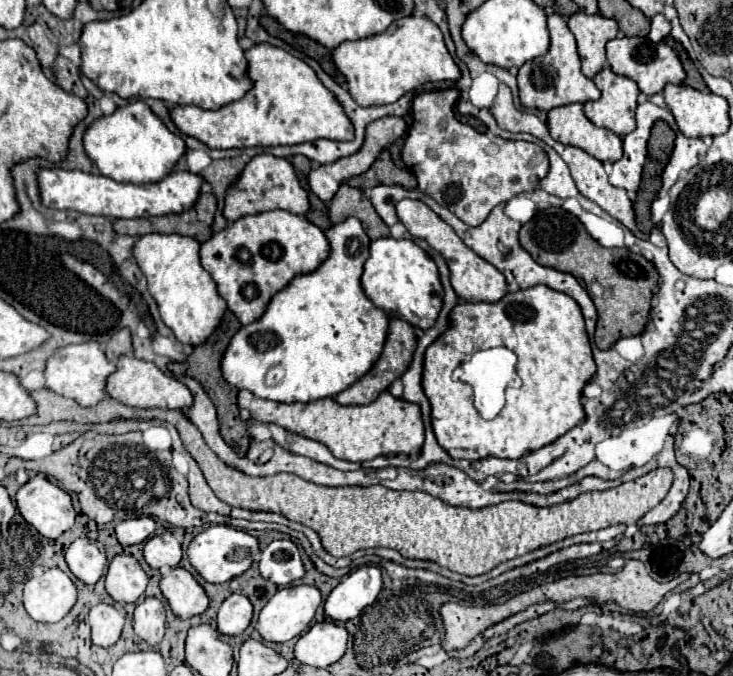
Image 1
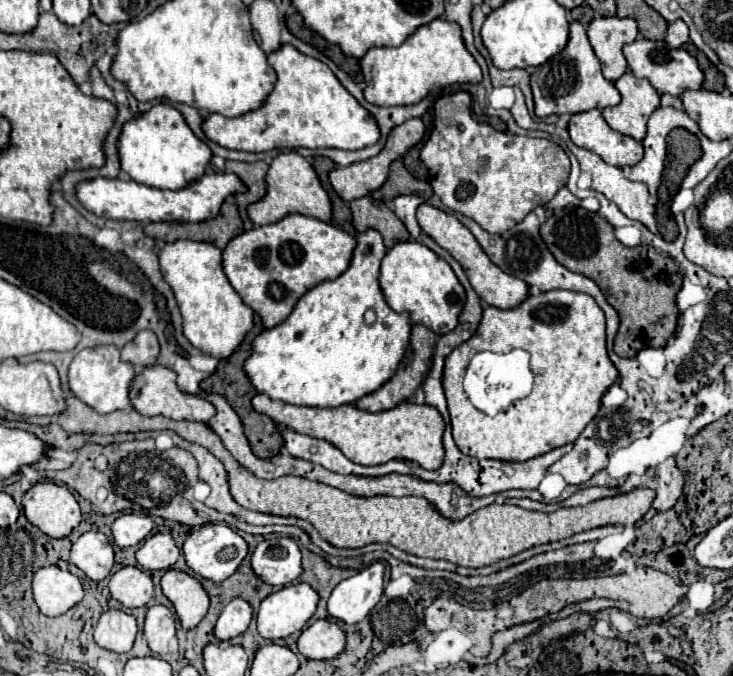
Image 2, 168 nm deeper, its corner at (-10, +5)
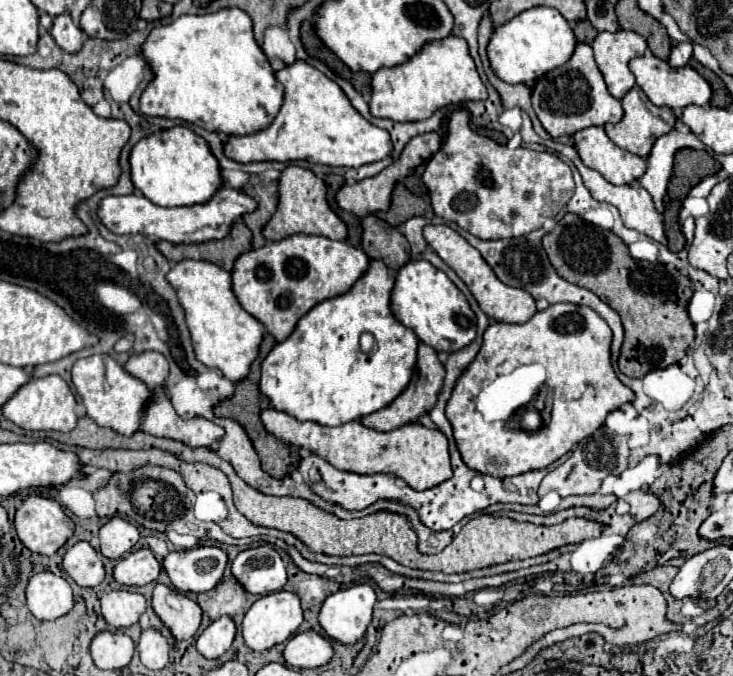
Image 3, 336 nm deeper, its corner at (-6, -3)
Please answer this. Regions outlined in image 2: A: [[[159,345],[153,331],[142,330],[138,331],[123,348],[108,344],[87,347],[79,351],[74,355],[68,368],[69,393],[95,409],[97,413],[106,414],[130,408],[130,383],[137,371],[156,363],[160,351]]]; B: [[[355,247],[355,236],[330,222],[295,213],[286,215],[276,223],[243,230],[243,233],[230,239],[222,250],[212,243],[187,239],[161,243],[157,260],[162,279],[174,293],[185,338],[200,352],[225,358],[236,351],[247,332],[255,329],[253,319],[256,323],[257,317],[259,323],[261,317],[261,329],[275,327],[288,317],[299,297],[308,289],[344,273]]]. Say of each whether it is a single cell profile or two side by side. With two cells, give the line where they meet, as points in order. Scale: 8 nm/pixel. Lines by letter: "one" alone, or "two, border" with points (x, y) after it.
A: two, border (120, 348), (119, 356), (137, 370)
B: two, border (222, 250), (221, 263), (223, 272), (236, 294), (252, 310), (255, 317)

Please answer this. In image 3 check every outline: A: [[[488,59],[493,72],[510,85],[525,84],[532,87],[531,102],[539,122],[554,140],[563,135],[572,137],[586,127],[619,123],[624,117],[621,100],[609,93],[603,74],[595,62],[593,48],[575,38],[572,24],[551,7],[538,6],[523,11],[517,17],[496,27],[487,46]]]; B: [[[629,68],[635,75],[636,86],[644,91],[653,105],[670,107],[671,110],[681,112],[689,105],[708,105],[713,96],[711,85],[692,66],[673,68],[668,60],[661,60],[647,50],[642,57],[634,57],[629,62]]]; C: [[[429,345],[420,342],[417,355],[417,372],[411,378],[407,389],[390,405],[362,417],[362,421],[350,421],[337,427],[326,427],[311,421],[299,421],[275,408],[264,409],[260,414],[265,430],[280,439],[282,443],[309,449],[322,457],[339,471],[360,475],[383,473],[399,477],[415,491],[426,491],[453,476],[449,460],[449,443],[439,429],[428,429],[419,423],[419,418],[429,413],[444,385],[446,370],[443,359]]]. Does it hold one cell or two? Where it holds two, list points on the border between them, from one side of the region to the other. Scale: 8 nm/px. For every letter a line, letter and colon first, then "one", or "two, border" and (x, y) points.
A: two, border (578, 42), (571, 56), (564, 63), (549, 70), (530, 85)
B: one
C: two, border (359, 422), (370, 428), (384, 431), (392, 430), (411, 422), (418, 422)

